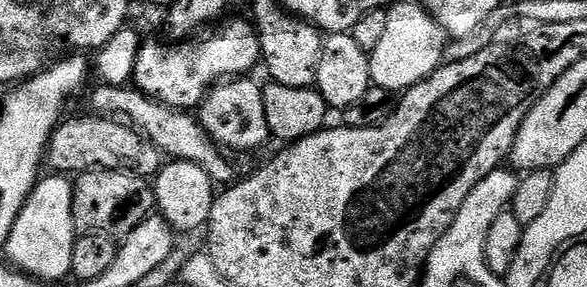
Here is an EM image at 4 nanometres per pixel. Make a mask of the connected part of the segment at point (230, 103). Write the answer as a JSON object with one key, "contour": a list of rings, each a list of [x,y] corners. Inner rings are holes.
{"contour":[[[231,78],[216,84],[199,105],[197,119],[209,138],[231,154],[255,152],[271,136],[269,122],[265,122],[262,87],[255,85],[251,78]]]}

